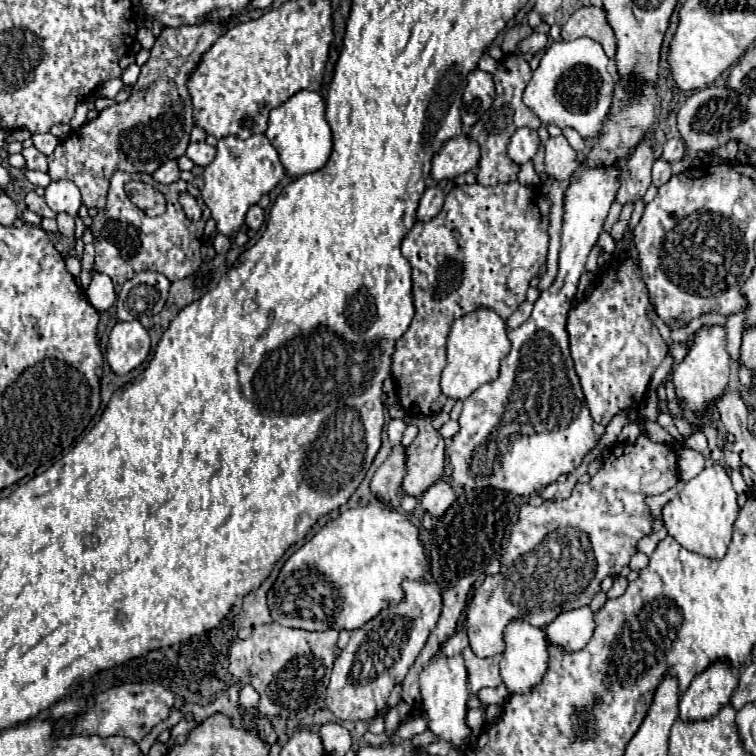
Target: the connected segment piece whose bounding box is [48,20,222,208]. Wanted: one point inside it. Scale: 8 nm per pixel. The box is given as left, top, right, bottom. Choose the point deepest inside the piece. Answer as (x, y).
(153, 126)

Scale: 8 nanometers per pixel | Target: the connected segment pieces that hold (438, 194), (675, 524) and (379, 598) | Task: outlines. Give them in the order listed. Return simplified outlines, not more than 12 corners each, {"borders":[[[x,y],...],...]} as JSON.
{"borders":[[[440,186],[426,188],[418,220],[432,220],[444,204]],[[706,466],[662,508],[668,534],[718,560],[738,510],[730,476]],[[374,500],[282,566],[272,620],[356,630],[422,580],[418,528]]]}

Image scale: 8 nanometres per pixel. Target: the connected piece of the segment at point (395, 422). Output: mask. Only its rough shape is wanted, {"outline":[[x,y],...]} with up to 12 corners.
{"outline":[[402,418],[388,422],[388,438],[392,444],[400,444],[406,422]]}

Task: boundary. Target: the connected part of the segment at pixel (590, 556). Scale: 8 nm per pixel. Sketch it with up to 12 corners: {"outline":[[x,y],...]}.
{"outline":[[614,446],[570,498],[522,504],[474,590],[474,654],[590,604],[652,534],[672,446]]}

